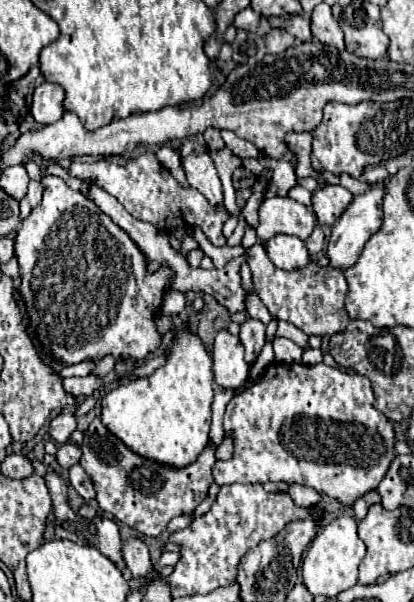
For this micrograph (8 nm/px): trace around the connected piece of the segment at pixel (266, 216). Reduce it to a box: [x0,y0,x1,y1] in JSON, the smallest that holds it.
[257,197,315,241]

